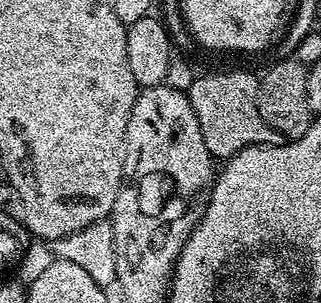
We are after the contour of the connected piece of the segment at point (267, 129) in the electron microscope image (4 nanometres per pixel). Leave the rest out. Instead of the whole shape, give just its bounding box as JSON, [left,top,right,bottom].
[187,69,283,159]

